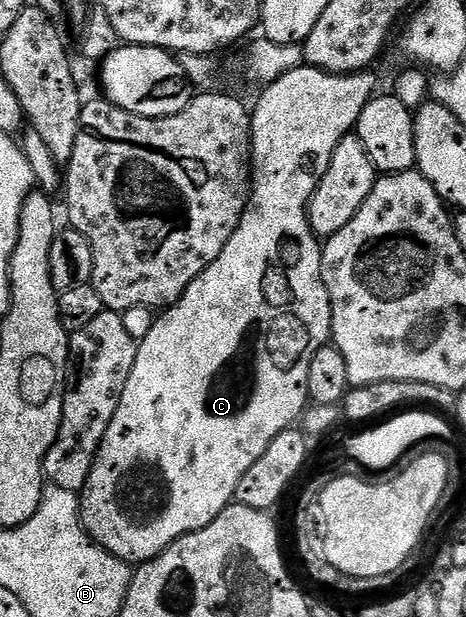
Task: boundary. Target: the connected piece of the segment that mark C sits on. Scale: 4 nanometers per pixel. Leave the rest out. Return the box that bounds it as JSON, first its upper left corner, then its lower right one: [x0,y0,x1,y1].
[79,66,378,566]

